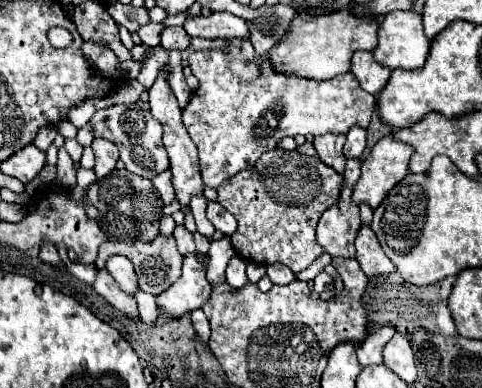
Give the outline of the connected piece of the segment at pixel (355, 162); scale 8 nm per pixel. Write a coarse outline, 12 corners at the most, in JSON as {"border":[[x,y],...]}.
{"border":[[347,159],[339,201],[317,225],[331,257],[353,257],[359,207],[351,193],[359,159]]}

